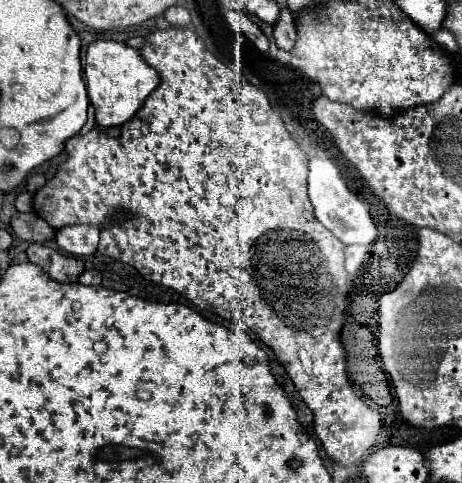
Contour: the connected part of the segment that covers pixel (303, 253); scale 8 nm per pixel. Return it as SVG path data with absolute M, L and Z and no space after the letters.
M166 29L166 31L156 31L146 37L146 45L140 49L144 59L160 73L160 85L148 95L144 107L134 115L134 119L126 121L122 125L122 135L120 137L110 137L104 131L92 129L86 135L74 135L72 139L66 141L66 153L68 159L58 165L56 175L46 181L46 185L34 195L34 211L54 229L62 229L74 223L84 223L84 225L102 225L108 215L116 209L130 209L134 219L130 221L130 231L100 231L100 243L98 251L106 257L112 257L116 261L128 263L138 269L138 273L154 281L158 285L170 287L178 293L182 293L192 305L198 309L208 309L222 319L234 319L244 323L248 329L252 329L278 357L278 361L284 365L286 373L294 381L296 389L300 391L300 397L304 403L312 409L314 413L314 433L322 441L328 457L346 467L346 465L356 465L362 463L366 451L370 451L376 443L376 437L382 429L382 417L378 411L370 409L352 389L346 373L346 357L344 349L340 343L340 331L344 323L344 309L346 309L346 293L348 293L348 273L344 269L344 243L340 243L326 227L318 223L314 217L314 209L308 199L306 191L306 177L308 177L308 161L306 153L294 143L290 133L284 127L282 117L270 107L268 97L242 79L238 73L228 69L224 63L220 63L204 45L204 41L192 31L192 29Z

